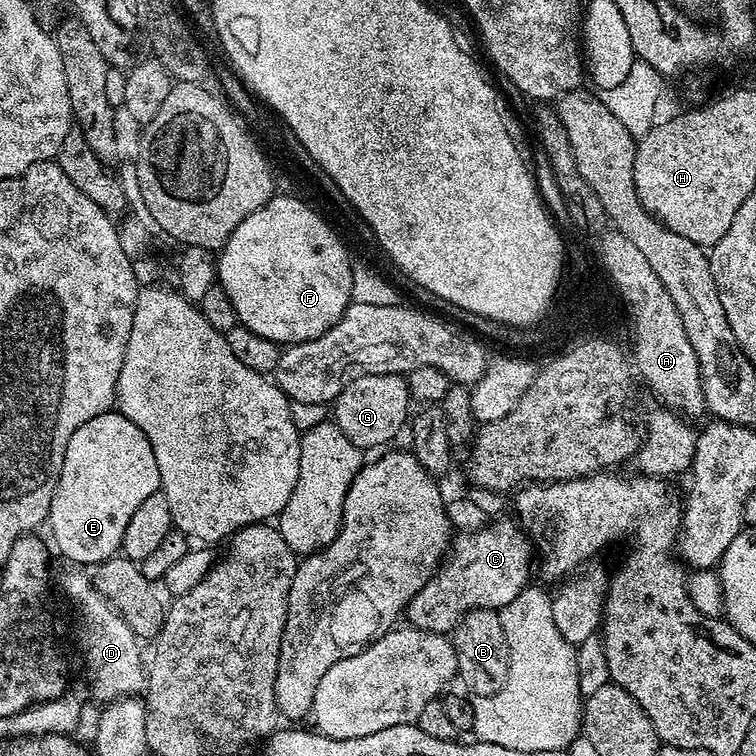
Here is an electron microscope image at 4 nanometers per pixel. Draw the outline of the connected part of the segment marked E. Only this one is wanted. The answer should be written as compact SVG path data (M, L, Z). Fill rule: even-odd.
M115 410L111 412L103 412L98 414L98 418L90 418L90 422L86 422L82 426L78 426L78 430L74 430L74 434L70 434L70 442L66 442L66 454L64 455L64 461L62 462L62 470L60 471L60 481L58 486L54 490L54 498L50 502L50 510L48 511L48 519L46 521L47 527L52 527L52 540L51 543L54 545L56 543L56 548L65 556L68 560L73 560L73 565L76 566L86 566L84 564L89 564L89 566L95 566L100 564L104 560L109 560L111 556L117 555L120 552L120 543L122 542L122 534L126 534L126 526L130 522L130 517L134 514L134 510L138 510L138 506L142 506L142 502L146 502L146 498L150 498L150 494L160 491L160 475L158 474L158 462L154 462L154 450L150 450L150 442L146 442L146 434L142 434L142 430L138 430L138 426L134 426L134 422L130 422L130 418L126 418L121 412Z

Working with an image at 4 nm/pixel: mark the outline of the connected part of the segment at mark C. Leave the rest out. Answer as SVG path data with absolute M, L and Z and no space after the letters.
M500 520L497 524L488 522L473 532L461 531L453 539L436 573L422 590L418 590L418 594L414 594L414 598L410 598L406 620L408 616L407 623L411 627L427 632L451 633L464 613L475 608L505 608L518 598L522 589L529 587L528 567L534 564L534 548L521 525L512 520Z

